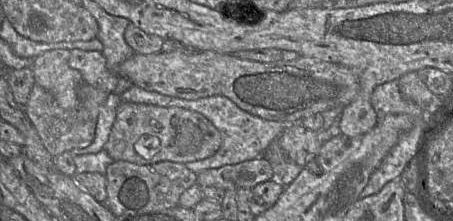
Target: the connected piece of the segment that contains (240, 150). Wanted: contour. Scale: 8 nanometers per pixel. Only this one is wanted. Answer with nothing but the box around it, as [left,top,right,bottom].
[120,85,286,174]

